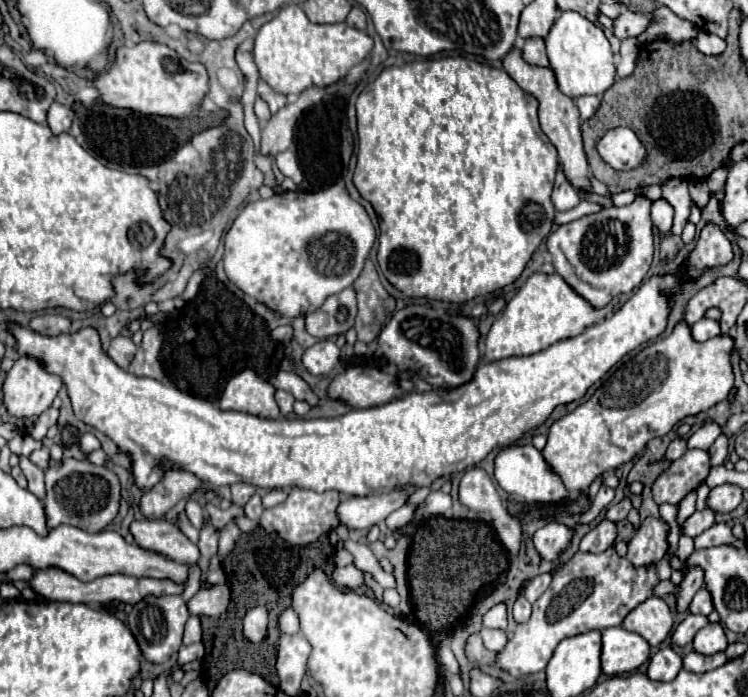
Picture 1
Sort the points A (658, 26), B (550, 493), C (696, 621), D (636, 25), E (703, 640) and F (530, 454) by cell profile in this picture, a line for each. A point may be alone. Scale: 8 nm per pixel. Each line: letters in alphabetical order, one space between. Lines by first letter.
A
B F
C
D
E

